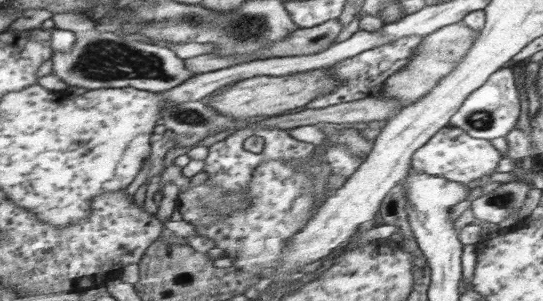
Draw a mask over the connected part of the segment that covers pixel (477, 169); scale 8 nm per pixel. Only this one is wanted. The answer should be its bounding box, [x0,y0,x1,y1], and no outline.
[410,125,501,184]

